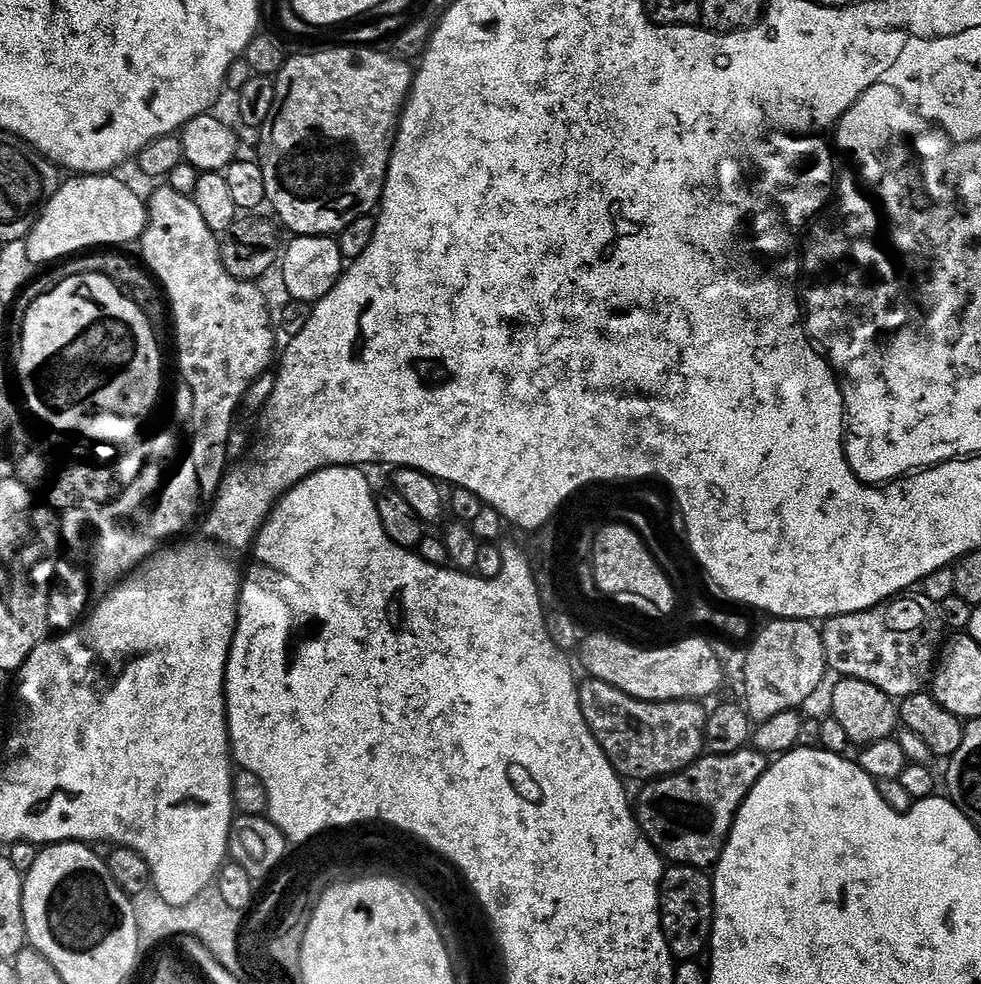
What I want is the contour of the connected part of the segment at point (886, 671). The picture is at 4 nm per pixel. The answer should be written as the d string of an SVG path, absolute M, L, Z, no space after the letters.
M901 594L886 604L879 604L877 608L835 617L830 624L832 629L827 629L826 632L831 667L835 671L837 668L845 677L870 682L893 698L921 695L933 683L934 673L942 660L940 647L944 644L946 613L939 603L925 594L912 595L916 594Z

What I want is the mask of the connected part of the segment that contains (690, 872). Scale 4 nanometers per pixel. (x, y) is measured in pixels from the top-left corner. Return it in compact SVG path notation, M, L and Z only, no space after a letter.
M675 865L667 871L662 900L664 931L668 934L668 945L672 947L677 961L700 960L709 947L716 921L714 884L713 877L703 869Z

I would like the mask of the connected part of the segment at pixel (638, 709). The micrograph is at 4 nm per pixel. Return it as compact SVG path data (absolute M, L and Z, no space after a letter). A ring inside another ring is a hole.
M595 678L585 679L580 686L580 701L582 714L596 735L596 741L610 758L621 777L632 780L651 782L662 776L672 776L684 768L695 764L706 752L706 741L709 739L709 709L704 709L703 703L695 700L635 700L630 694L610 686Z

